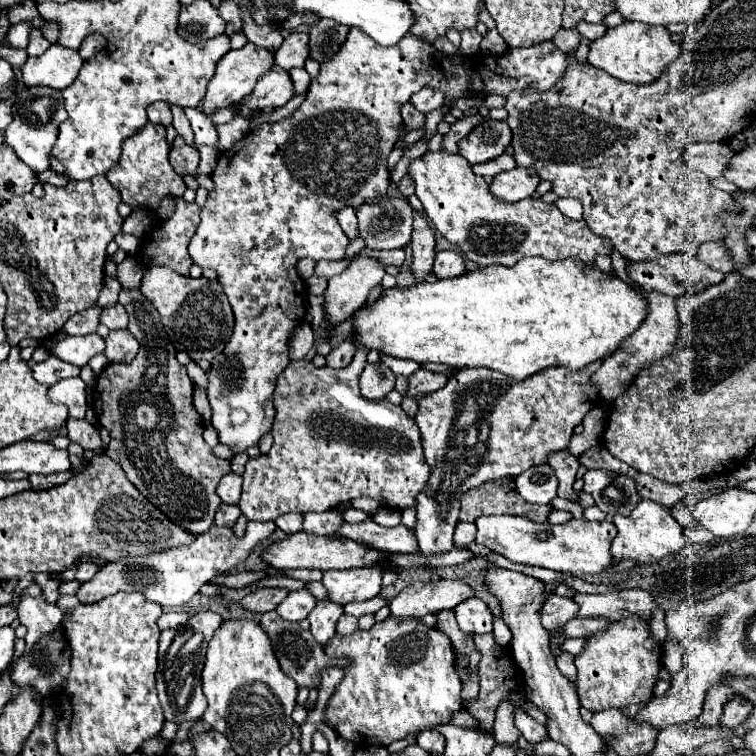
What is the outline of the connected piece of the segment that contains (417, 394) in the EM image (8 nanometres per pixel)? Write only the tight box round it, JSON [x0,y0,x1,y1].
[406,369,448,401]

